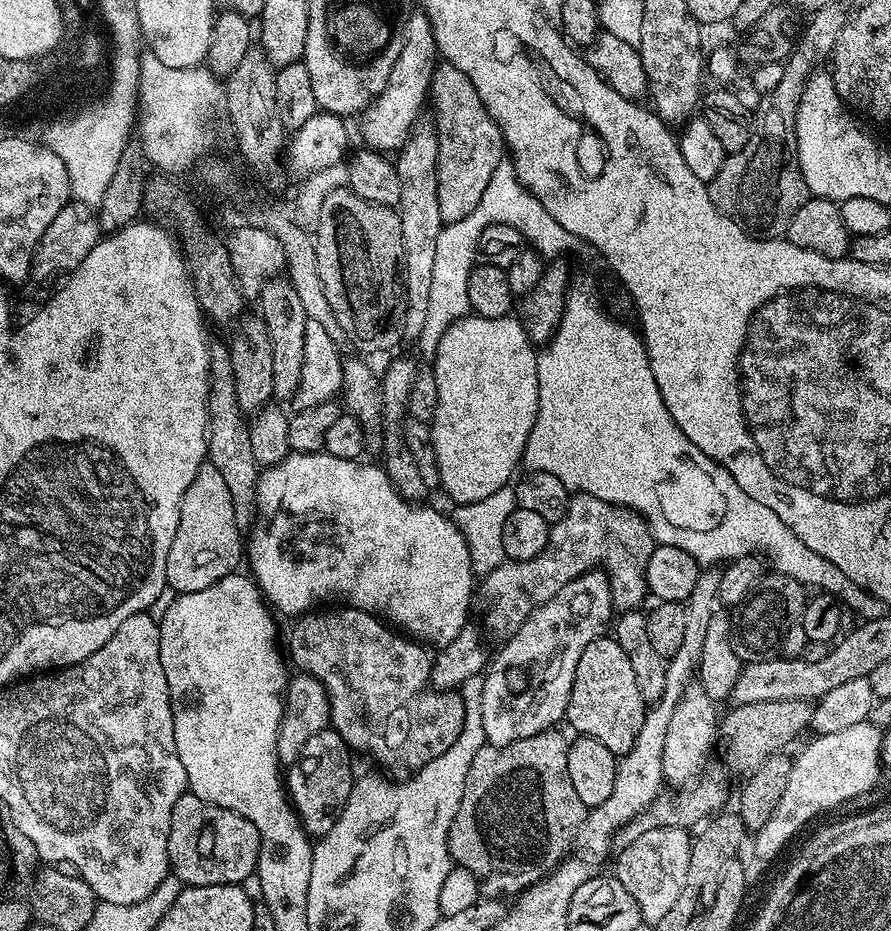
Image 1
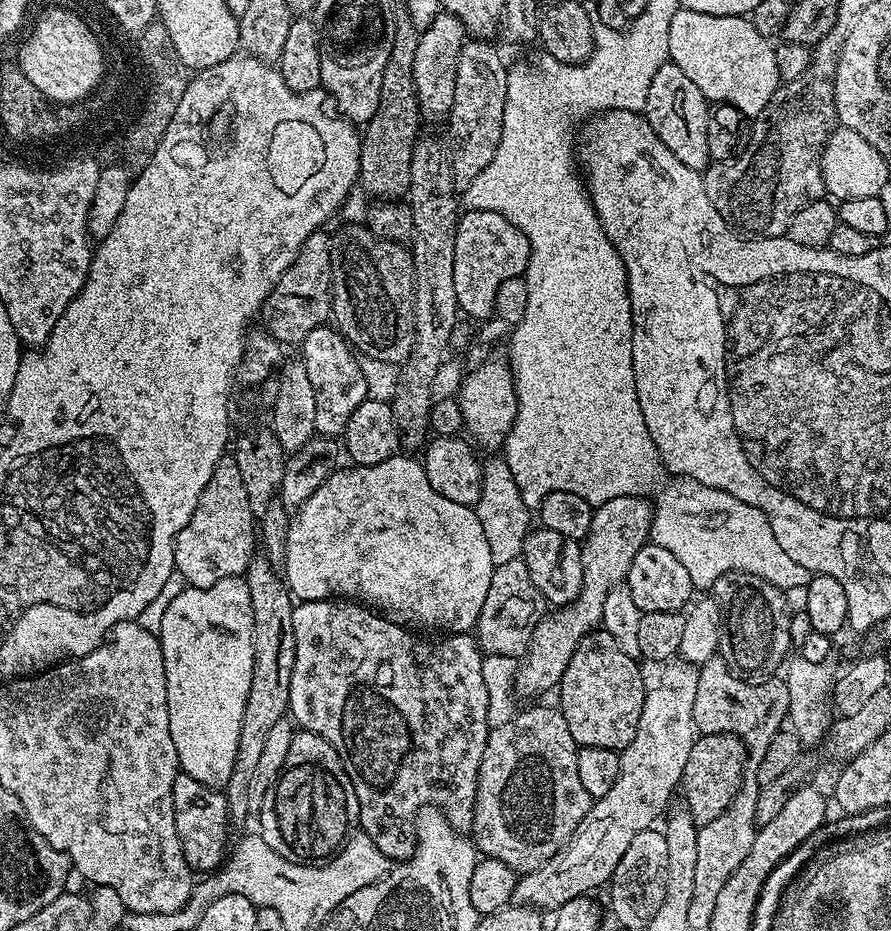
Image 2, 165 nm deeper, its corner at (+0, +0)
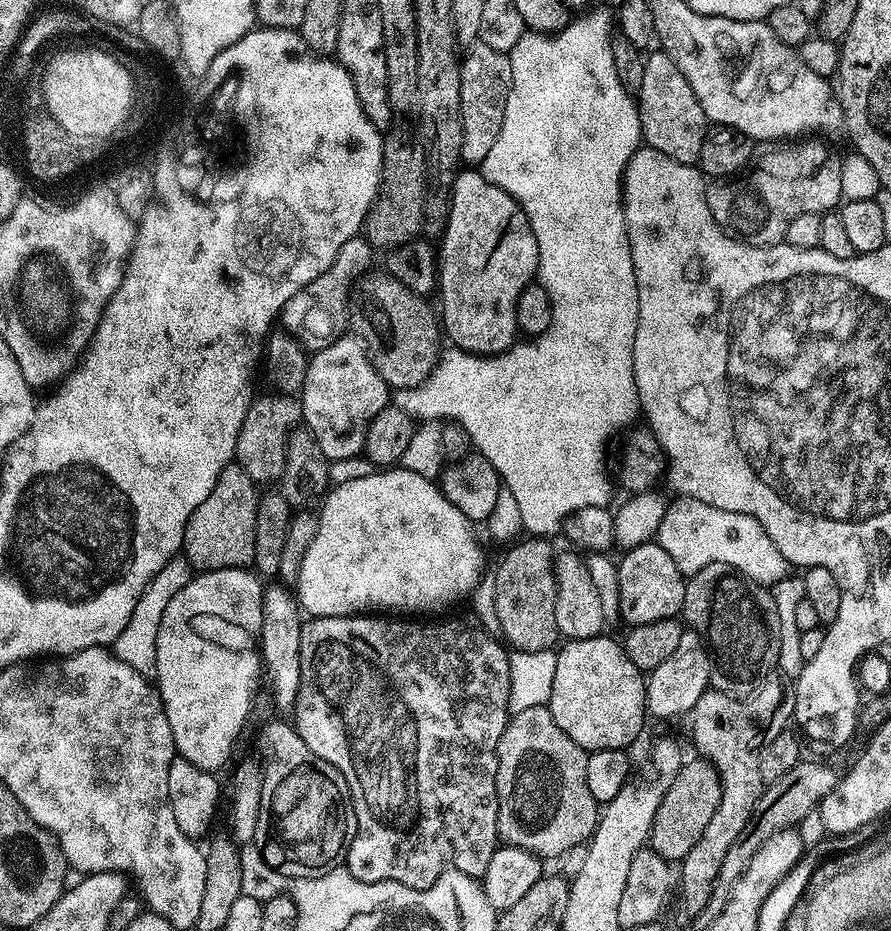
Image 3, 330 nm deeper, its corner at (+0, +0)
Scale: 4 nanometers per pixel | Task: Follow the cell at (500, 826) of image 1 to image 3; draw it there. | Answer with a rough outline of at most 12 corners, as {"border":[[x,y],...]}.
{"border":[[547,706],[498,742],[499,839],[541,858],[587,845],[588,753]]}

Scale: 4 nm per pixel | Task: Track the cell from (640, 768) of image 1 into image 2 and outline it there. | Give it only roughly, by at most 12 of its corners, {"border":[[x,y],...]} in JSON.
{"border":[[700,670],[644,693],[618,782],[515,903],[555,910],[611,881],[665,815],[698,735]]}

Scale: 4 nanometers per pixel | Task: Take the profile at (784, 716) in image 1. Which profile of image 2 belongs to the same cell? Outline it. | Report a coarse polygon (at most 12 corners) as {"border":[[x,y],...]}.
{"border":[[732,732],[697,735],[679,795],[697,825],[714,822],[744,781]]}

